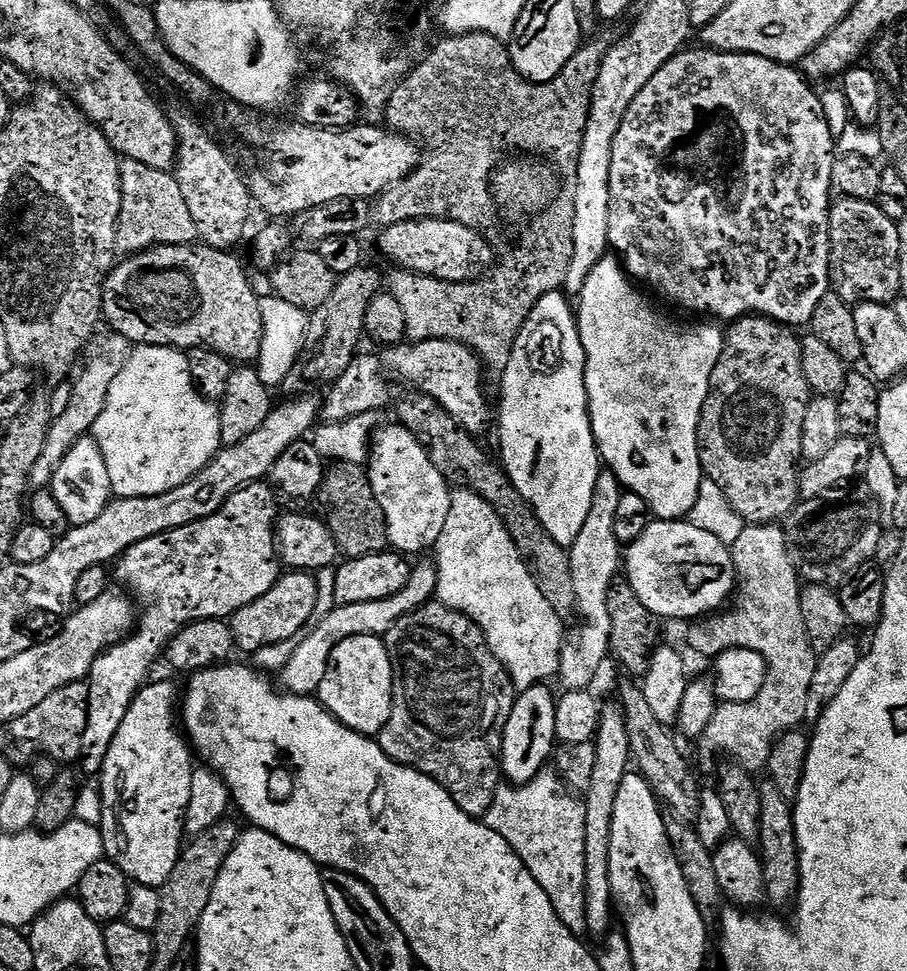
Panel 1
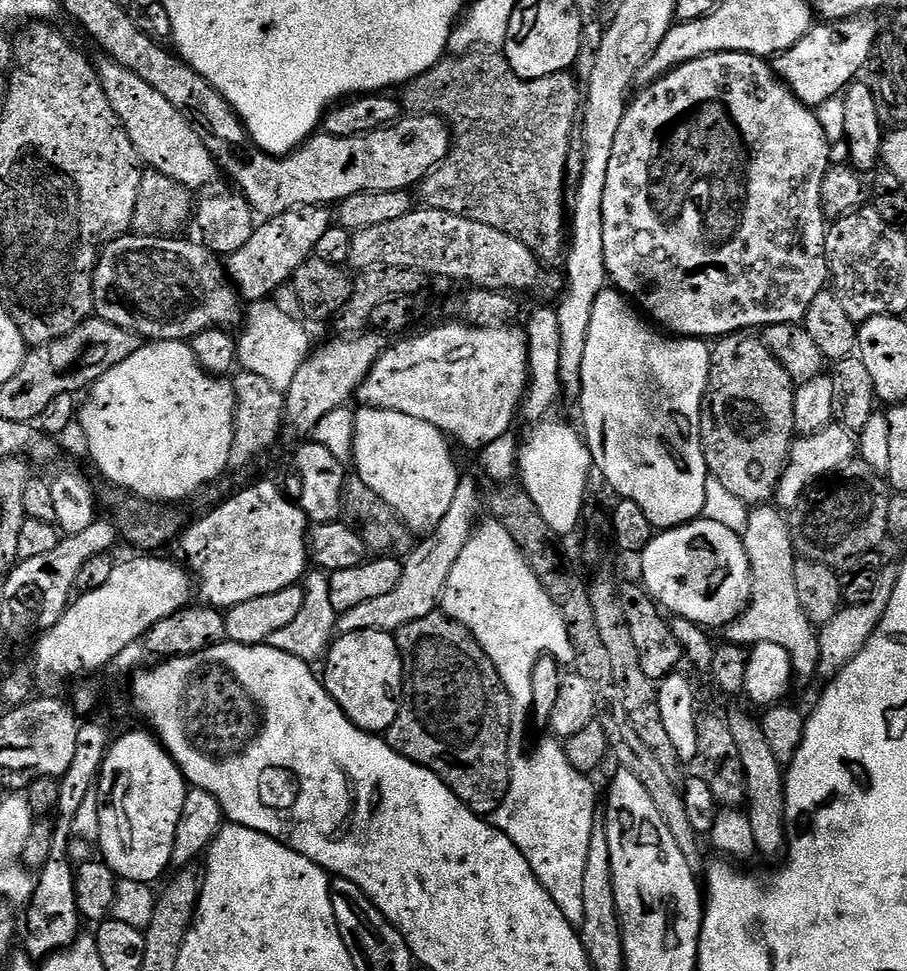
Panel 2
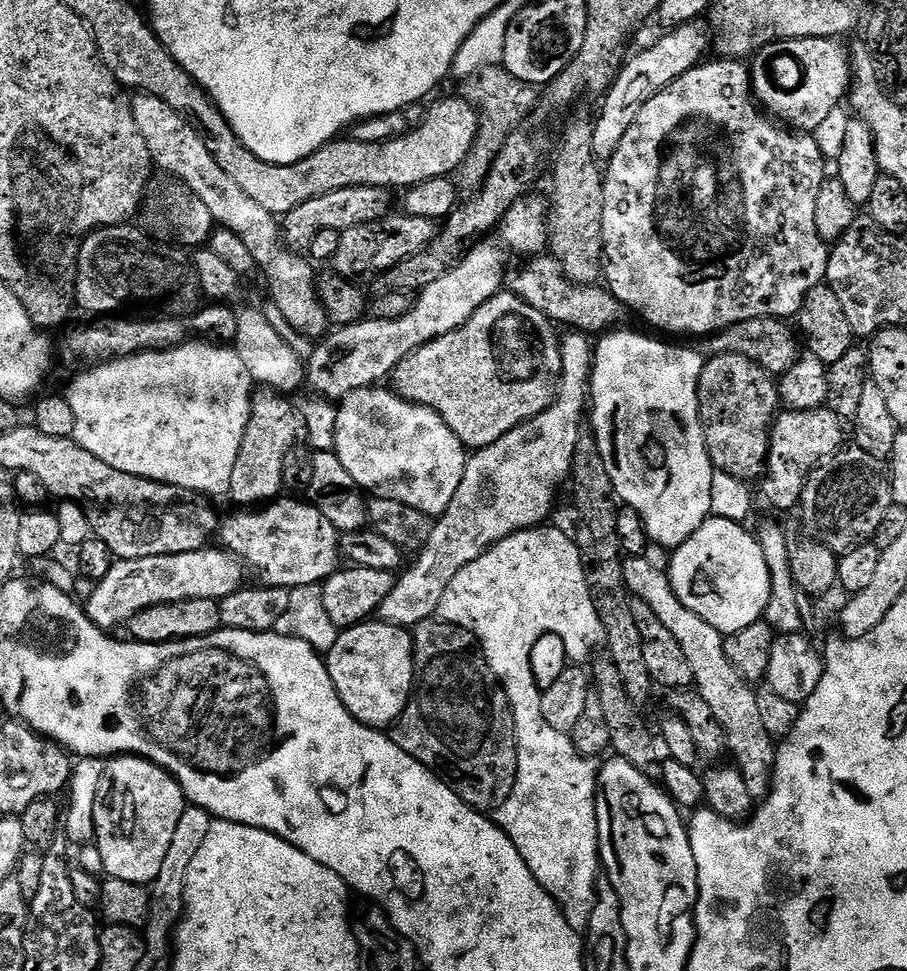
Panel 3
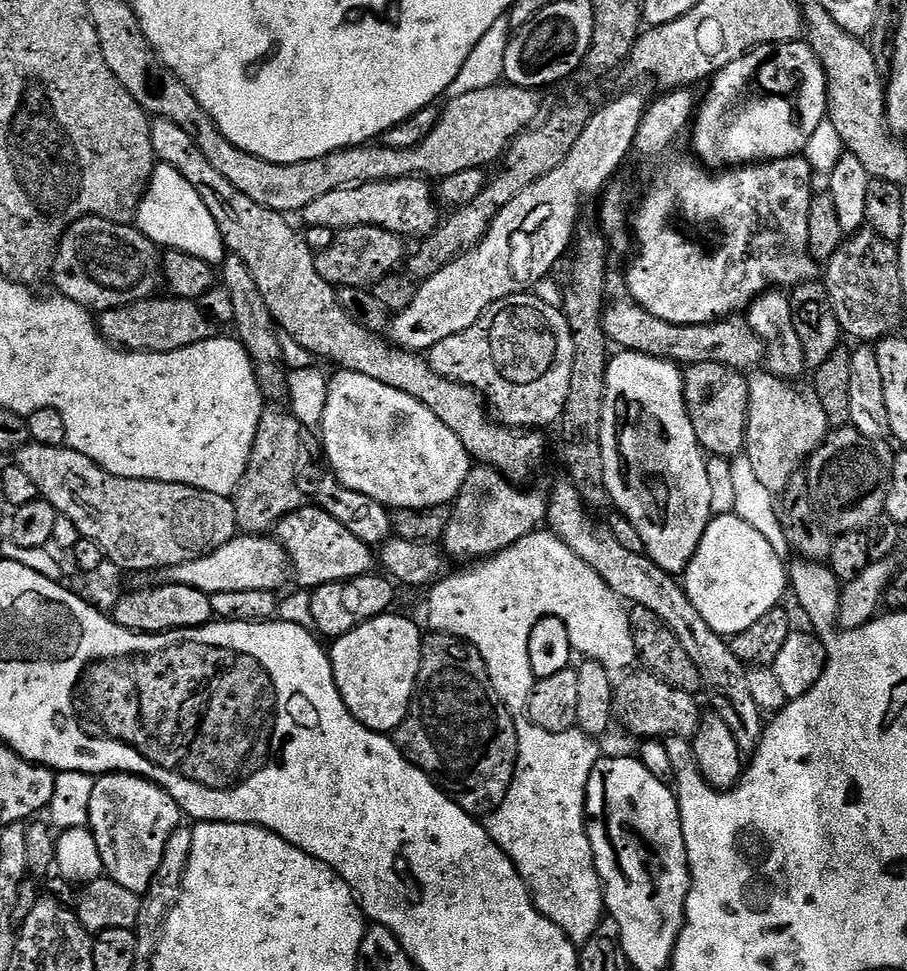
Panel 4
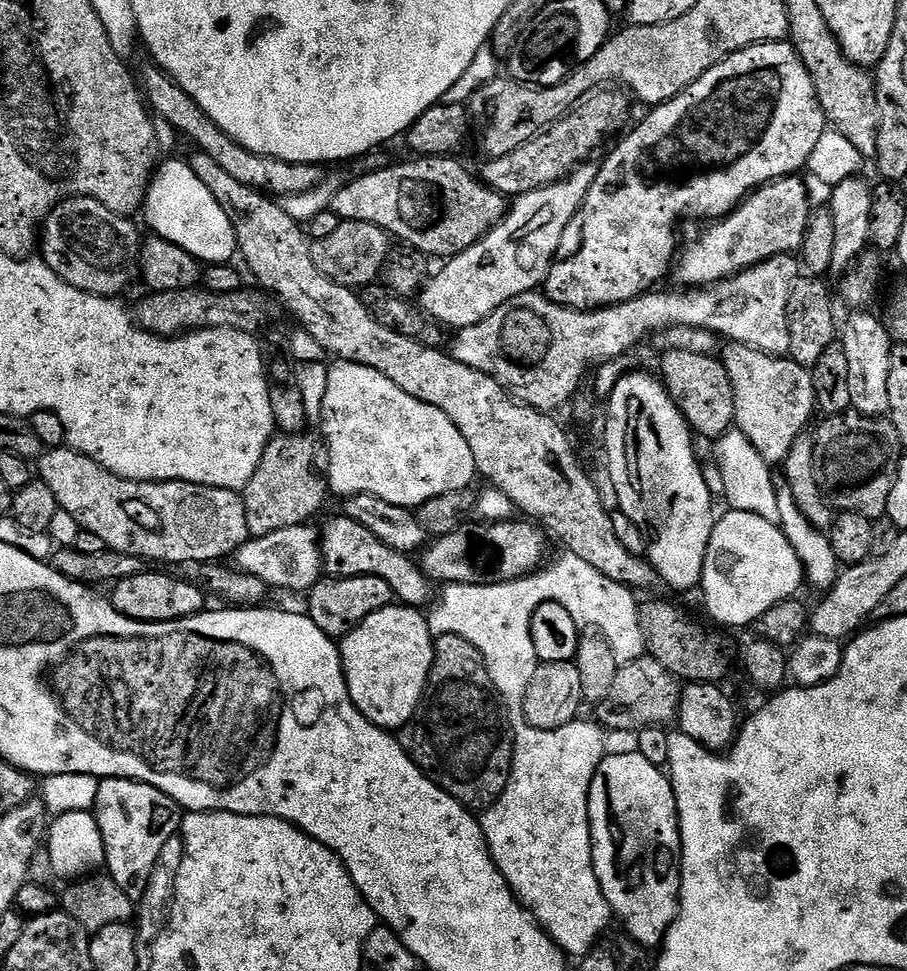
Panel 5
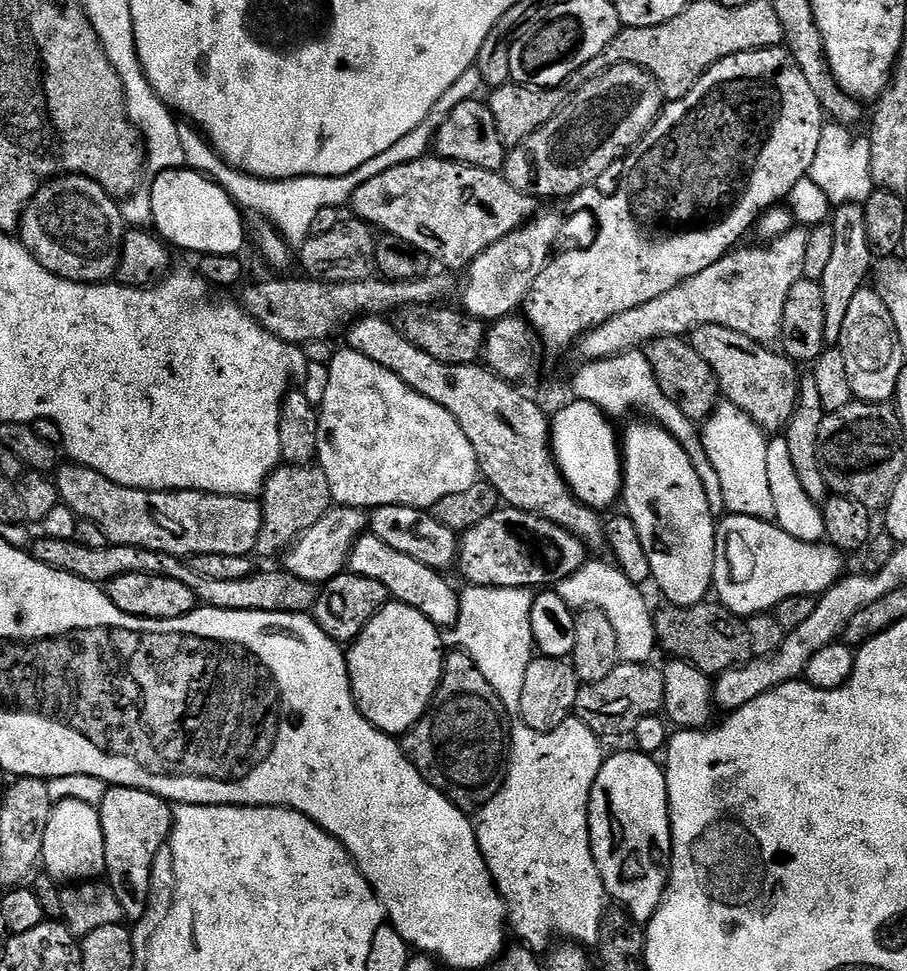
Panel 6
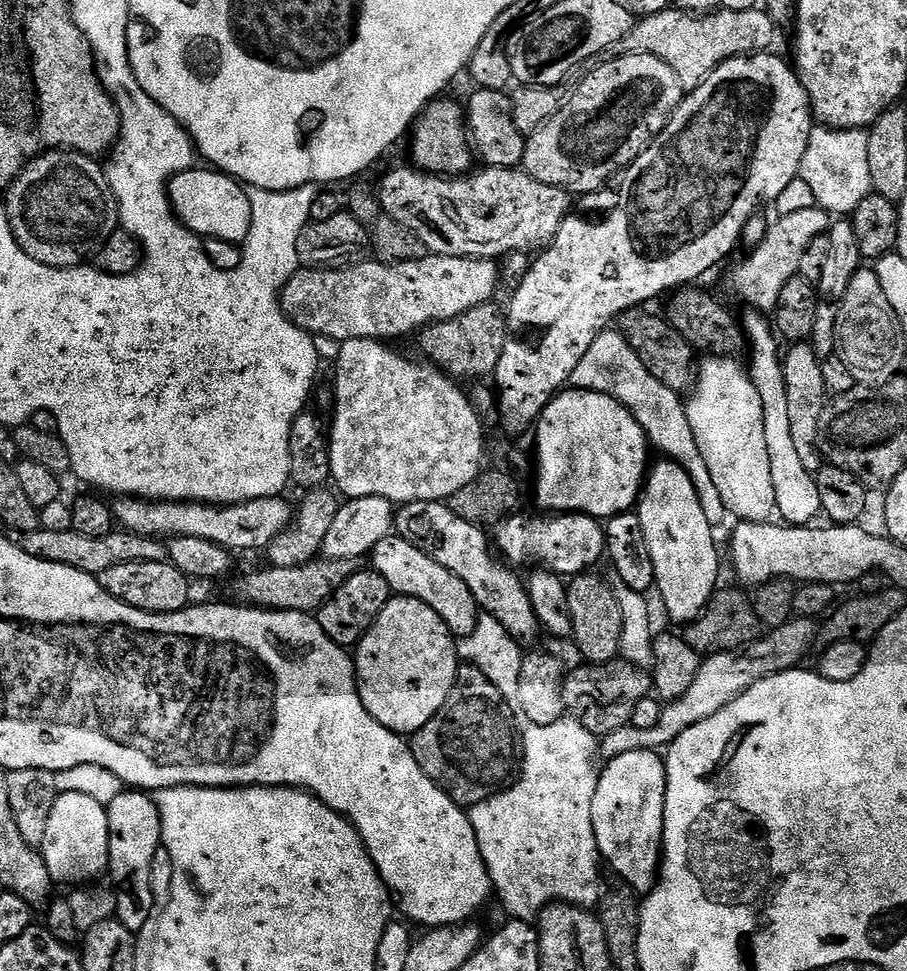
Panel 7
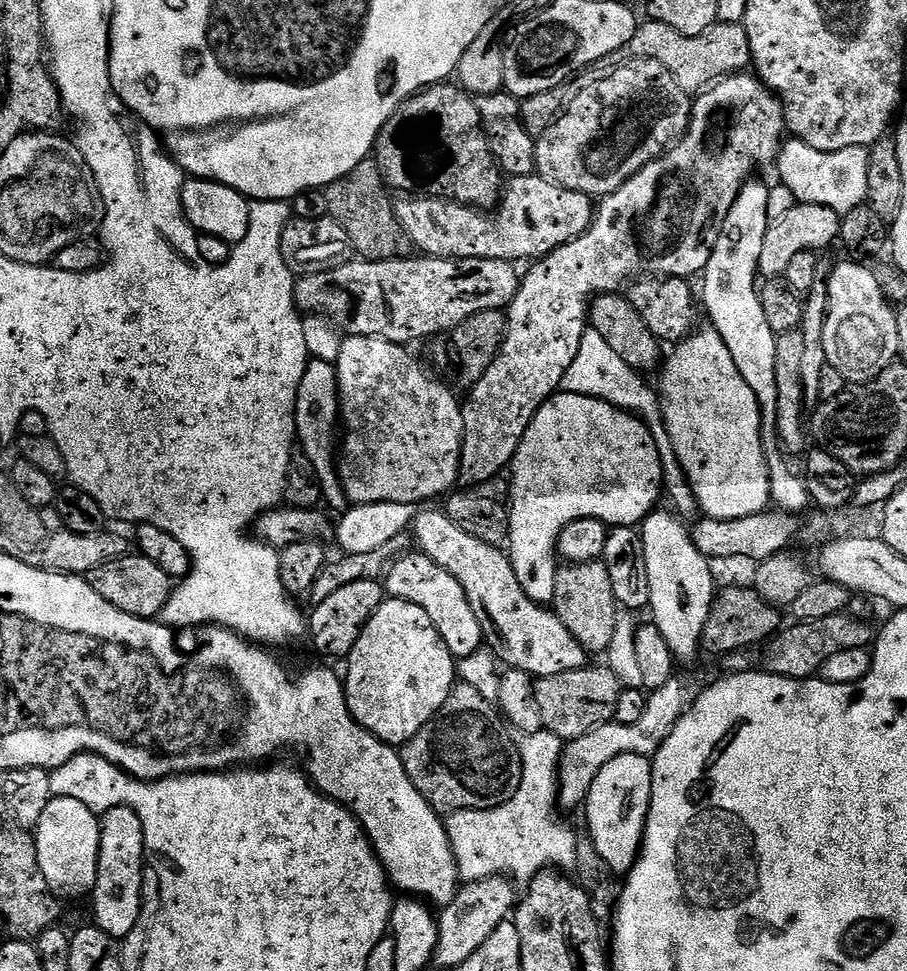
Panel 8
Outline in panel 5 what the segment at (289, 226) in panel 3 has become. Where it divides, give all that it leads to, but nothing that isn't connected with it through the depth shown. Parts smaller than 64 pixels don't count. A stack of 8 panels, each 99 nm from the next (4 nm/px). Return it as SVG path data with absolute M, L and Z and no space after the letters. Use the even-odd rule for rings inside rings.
M426 156L408 158L405 164L396 164L393 168L380 168L369 176L360 176L349 182L345 188L336 188L330 212L340 216L341 221L373 224L387 232L389 237L405 240L412 248L425 252L428 256L451 258L458 252L465 252L483 238L491 228L495 228L506 215L505 197L498 195L493 188L472 176L456 161L456 158Z

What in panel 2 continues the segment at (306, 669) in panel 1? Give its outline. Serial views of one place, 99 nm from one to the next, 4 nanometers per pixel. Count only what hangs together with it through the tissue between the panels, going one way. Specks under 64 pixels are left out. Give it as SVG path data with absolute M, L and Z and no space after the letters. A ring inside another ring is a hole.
M468 478L461 479L454 494L454 502L450 502L450 510L446 510L446 518L442 518L438 527L427 533L421 539L424 541L421 544L419 541L403 561L404 573L398 581L398 586L394 586L394 590L390 590L390 594L383 598L373 598L371 602L362 602L362 606L356 606L354 610L339 613L337 633L382 630L394 634L402 626L418 622L418 618L426 618L426 614L437 611L444 587L450 578L450 570L454 570L458 554L462 554L466 542L478 527L476 515L480 512L480 500L482 504L482 494L480 498L475 482Z

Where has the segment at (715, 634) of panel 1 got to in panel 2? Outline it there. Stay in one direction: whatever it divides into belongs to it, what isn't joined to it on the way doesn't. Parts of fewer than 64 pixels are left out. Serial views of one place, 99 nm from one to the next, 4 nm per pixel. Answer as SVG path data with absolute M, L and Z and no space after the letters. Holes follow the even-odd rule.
M771 503L753 507L748 513L748 521L742 533L746 546L746 554L752 563L752 602L747 612L740 616L733 624L727 625L727 643L751 646L762 642L774 642L774 646L782 646L792 656L794 672L797 677L813 676L818 673L818 654L820 653L820 637L817 625L806 618L806 610L802 610L802 602L798 598L798 589L794 582L794 566L798 559L794 543L794 528L788 525L788 520L781 509Z

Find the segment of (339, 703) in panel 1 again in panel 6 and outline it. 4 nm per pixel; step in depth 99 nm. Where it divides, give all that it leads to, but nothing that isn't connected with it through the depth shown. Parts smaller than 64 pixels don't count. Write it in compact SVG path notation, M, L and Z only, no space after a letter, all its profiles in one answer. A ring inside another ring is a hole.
M389 602L360 631L360 635L351 641L346 652L348 681L352 684L352 697L356 699L356 707L371 722L372 727L393 738L400 738L423 718L424 711L432 704L432 695L436 693L436 688L444 677L446 647L439 640L440 634L441 629L435 627L417 609L399 602Z

